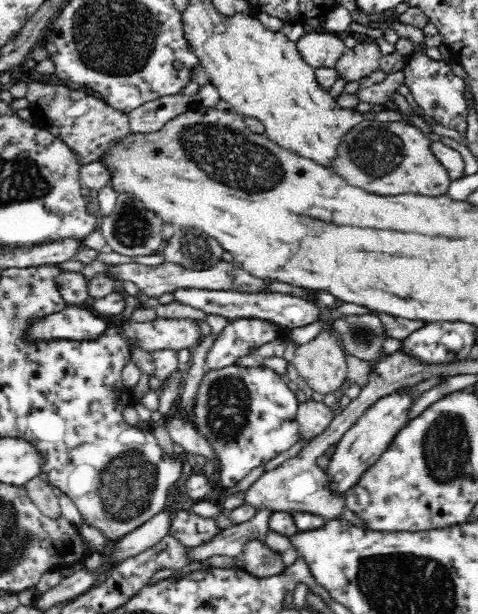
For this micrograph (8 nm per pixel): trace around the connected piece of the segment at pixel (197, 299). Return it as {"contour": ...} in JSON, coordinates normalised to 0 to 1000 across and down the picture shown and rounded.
{"contour":[[[379,466],[358,472],[362,490],[395,497],[427,511],[458,511],[477,521],[513,515],[542,515],[582,524],[605,536],[672,524],[672,502],[663,495],[598,477],[567,477],[563,472],[450,472],[425,467]]]}

